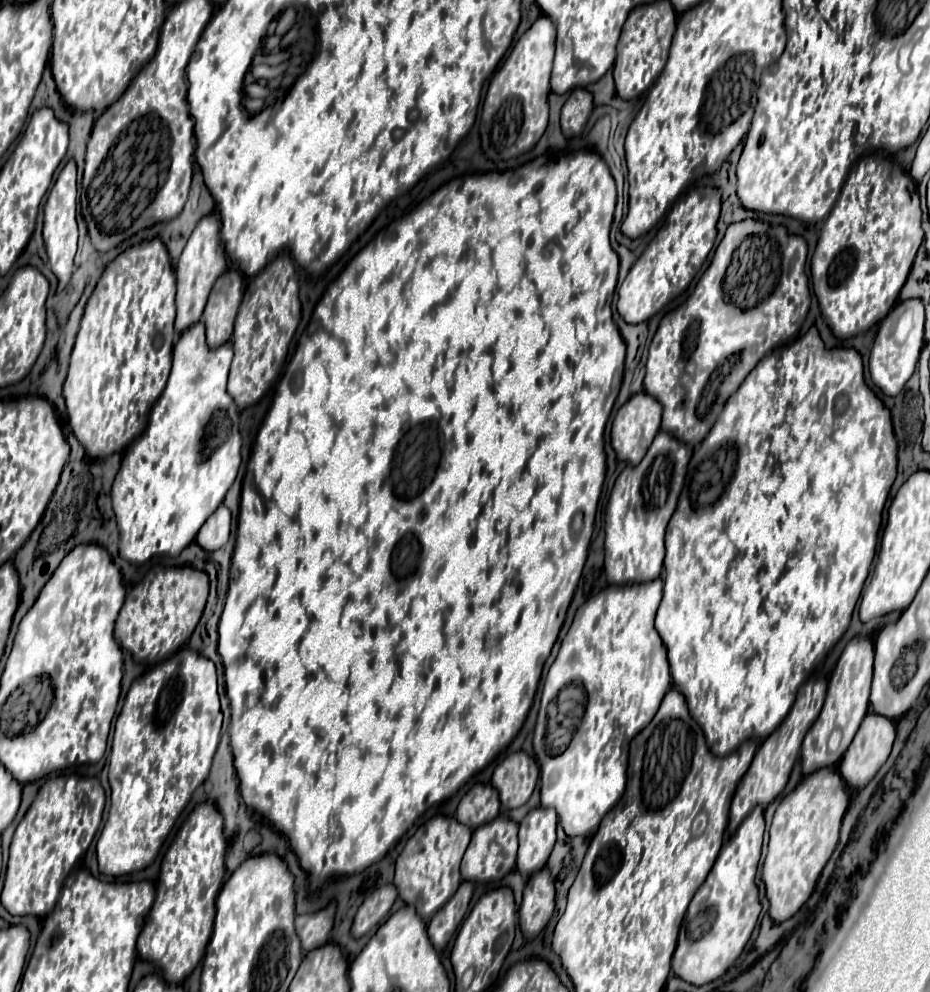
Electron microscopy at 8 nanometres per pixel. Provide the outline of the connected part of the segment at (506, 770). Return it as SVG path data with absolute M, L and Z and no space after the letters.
M524 751L504 757L492 773L492 785L498 789L504 809L524 805L536 787L536 779L538 765L534 765L534 759Z

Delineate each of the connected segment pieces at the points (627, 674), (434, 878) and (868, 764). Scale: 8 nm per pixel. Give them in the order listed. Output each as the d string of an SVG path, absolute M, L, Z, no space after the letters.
M660 579L646 583L630 583L630 585L610 585L604 591L600 591L576 611L576 617L566 637L562 639L558 657L546 675L533 734L533 749L536 755L545 751L547 709L558 691L570 683L582 683L582 686L586 685L586 693L590 693L585 713L562 757L546 757L546 761L542 761L540 765L542 807L554 807L558 811L560 823L568 837L594 835L602 817L622 797L626 785L630 739L650 723L650 719L656 715L660 707L664 693L672 685L666 647L654 629L654 615L660 605L660 599L662 599Z
M436 815L428 819L418 831L408 839L402 853L396 859L396 875L394 885L400 893L400 897L414 905L416 913L422 917L424 923L430 921L430 917L454 895L458 889L462 877L460 877L460 861L462 855L470 843L472 829L466 829L466 825L458 825L456 817L444 817Z
M868 713L864 717L862 729L858 729L846 757L842 757L838 767L850 789L864 787L876 775L890 755L894 737L894 721L888 717L878 717L876 713Z

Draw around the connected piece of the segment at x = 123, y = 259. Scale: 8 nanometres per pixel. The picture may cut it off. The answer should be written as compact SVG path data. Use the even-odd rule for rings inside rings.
M158 237L122 251L106 265L90 295L64 383L70 427L90 457L122 451L144 431L152 403L160 397L170 373L174 295L174 267Z

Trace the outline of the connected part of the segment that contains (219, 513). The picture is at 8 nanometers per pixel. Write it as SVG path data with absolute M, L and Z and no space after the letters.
M222 503L198 531L196 543L206 551L214 551L214 549L220 549L222 545L226 545L228 537L230 537L230 511Z

